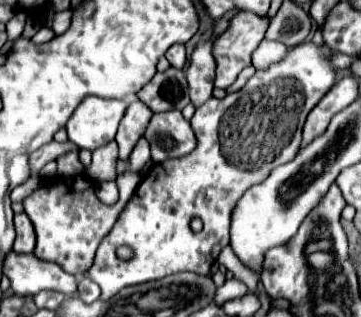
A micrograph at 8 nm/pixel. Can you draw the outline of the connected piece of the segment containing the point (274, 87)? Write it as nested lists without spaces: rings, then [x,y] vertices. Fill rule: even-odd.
[[[313,41],[299,43],[297,47],[289,49],[285,59],[269,65],[267,69],[255,71],[255,75],[247,81],[243,89],[229,93],[223,99],[213,97],[195,111],[191,127],[197,137],[197,147],[189,155],[167,159],[147,169],[133,197],[121,211],[117,223],[103,237],[97,249],[95,263],[89,269],[89,277],[101,287],[103,301],[111,299],[115,293],[119,293],[119,289],[127,285],[157,281],[171,273],[181,271],[191,271],[197,275],[209,273],[221,249],[229,245],[229,223],[225,221],[231,219],[235,203],[251,185],[263,181],[275,167],[291,161],[299,153],[301,129],[307,119],[307,113],[335,83],[335,67],[331,63],[333,55],[335,51],[325,43],[323,45],[315,45]],[[195,217],[203,221],[203,229],[197,235],[193,235],[193,231],[189,229],[189,223]],[[117,245],[129,245],[135,251],[135,257],[129,261],[117,259],[115,255]]]

